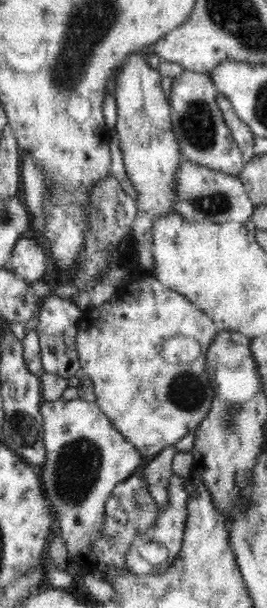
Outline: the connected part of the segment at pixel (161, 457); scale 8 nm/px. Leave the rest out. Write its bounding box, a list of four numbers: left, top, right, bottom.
[142,445,176,510]

